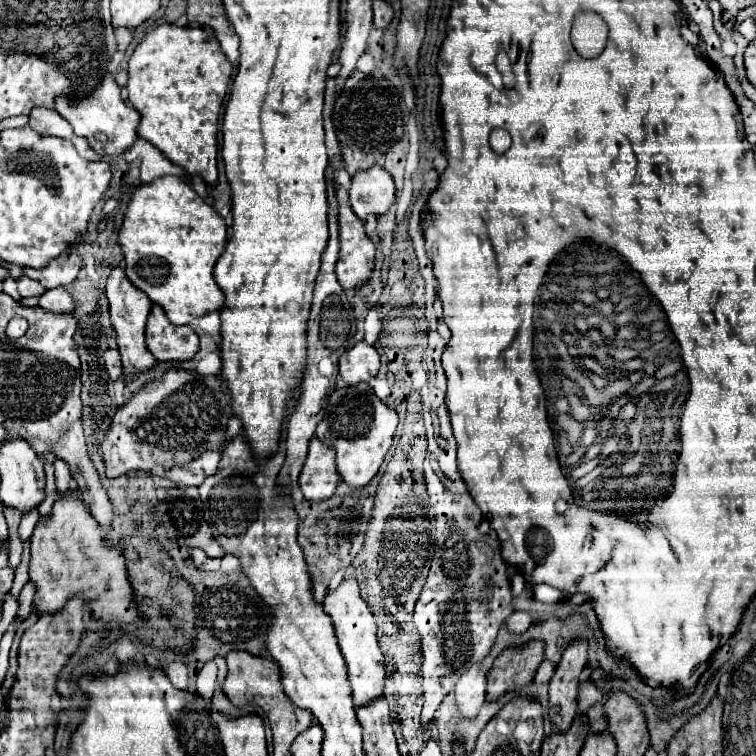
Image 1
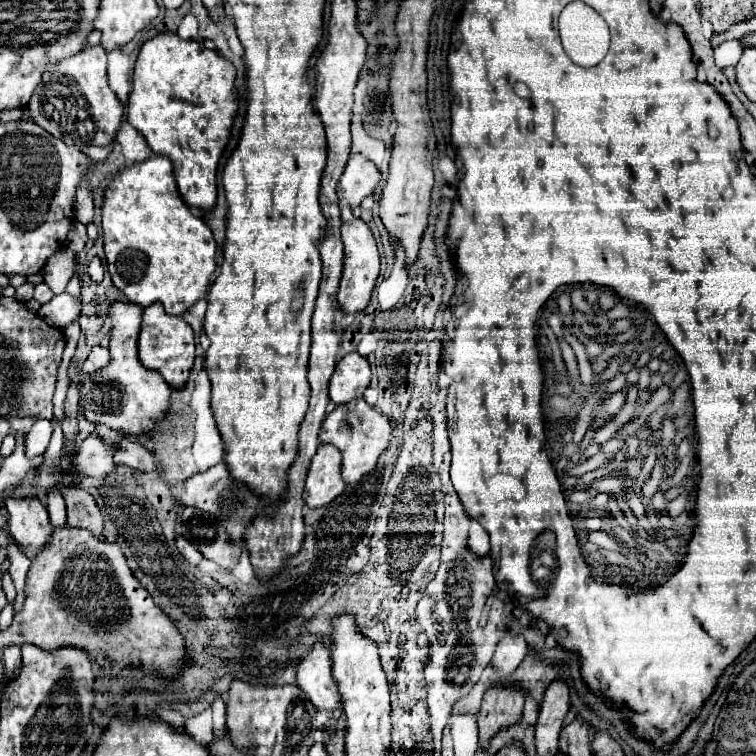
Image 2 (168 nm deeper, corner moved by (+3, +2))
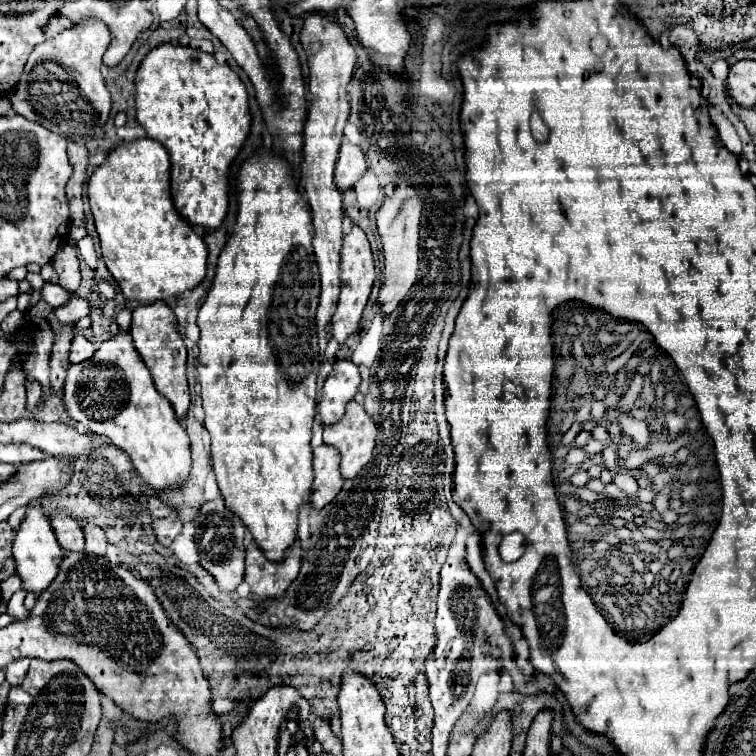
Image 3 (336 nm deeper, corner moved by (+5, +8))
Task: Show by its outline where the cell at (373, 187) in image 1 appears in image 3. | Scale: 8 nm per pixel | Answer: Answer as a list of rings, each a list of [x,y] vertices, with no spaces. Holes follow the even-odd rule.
[[[344,138],[340,144],[340,156],[338,156],[336,170],[334,170],[334,182],[338,190],[344,192],[352,188],[354,182],[364,176],[364,172],[366,172],[364,152]]]

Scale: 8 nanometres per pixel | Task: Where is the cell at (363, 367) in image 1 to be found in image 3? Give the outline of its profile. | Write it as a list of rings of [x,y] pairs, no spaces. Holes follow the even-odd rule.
[[[338,360],[322,386],[322,396],[318,402],[320,422],[324,426],[336,424],[344,416],[344,408],[356,396],[358,386],[360,386],[358,366],[352,364],[350,360]]]

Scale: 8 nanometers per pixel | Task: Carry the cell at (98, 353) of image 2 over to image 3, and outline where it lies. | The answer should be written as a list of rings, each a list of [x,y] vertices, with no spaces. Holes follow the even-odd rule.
[[[74,336],[72,348],[70,348],[70,362],[76,364],[76,362],[82,362],[82,360],[88,360],[94,352],[96,352],[96,348],[88,338]]]

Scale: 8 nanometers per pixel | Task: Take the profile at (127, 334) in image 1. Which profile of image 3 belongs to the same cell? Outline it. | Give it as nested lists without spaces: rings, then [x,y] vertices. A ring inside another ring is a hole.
[[[118,332],[98,346],[90,360],[68,368],[62,402],[72,420],[124,450],[138,476],[152,490],[178,490],[188,482],[192,468],[188,434],[170,402],[156,392],[152,376],[132,344],[130,332]]]

